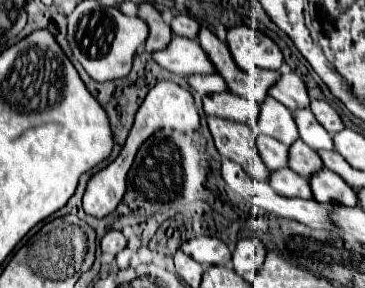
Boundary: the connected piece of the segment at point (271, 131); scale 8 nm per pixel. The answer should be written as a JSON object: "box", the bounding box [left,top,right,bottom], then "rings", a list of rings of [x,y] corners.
{"box":[259,96,299,146],"rings":[[[267,96],[265,102],[261,104],[259,130],[261,130],[261,134],[271,136],[287,146],[291,146],[299,138],[291,110],[287,110],[287,106],[283,106],[281,102],[277,102],[271,96]]]}

